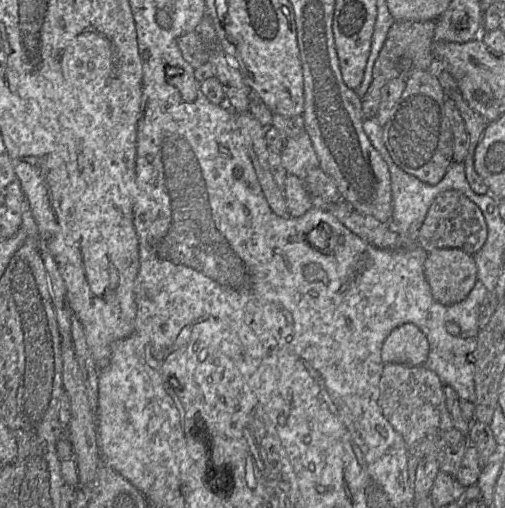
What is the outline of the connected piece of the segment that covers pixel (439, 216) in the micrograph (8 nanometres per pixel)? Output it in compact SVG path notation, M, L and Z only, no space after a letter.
M447 190L437 195L418 232L418 243L427 251L455 248L474 255L484 245L488 229L480 208L457 190Z

